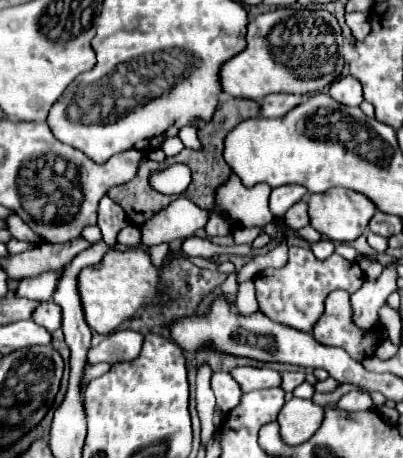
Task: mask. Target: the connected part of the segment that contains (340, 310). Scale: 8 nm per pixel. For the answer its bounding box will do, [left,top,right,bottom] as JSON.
[312,290,378,362]

